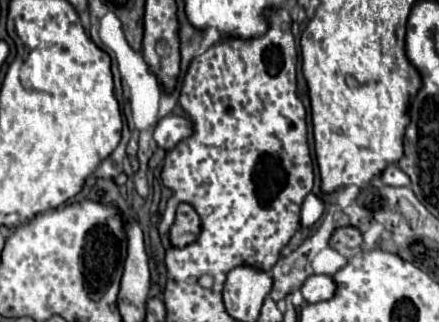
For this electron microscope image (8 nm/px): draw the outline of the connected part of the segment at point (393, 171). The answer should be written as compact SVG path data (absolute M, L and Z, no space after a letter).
M390 164L390 166L386 166L386 170L382 170L380 182L388 184L388 186L408 186L410 178L396 164Z

